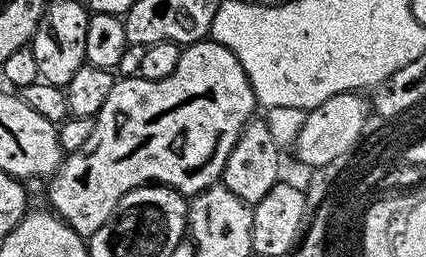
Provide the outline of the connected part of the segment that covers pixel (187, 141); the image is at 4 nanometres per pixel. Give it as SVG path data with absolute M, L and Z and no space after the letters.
M210 37L201 39L198 43L186 44L180 50L177 69L173 69L173 73L169 73L169 77L161 77L161 81L149 81L138 77L116 78L109 98L105 100L105 105L101 105L101 109L95 115L93 133L89 133L85 145L81 145L81 149L70 152L59 164L59 170L50 176L48 183L51 184L47 187L47 199L51 202L50 210L79 235L89 237L93 233L97 233L97 229L101 229L101 225L105 225L105 221L109 221L109 217L115 211L115 206L121 201L121 197L125 197L133 189L148 185L162 185L171 187L184 197L194 197L205 188L216 186L222 180L225 161L229 161L229 153L233 153L233 145L237 145L237 137L241 137L245 125L250 123L256 114L255 107L257 108L257 100L251 88L251 82L245 77L243 66L237 61L234 53L225 49L225 45L215 42Z

